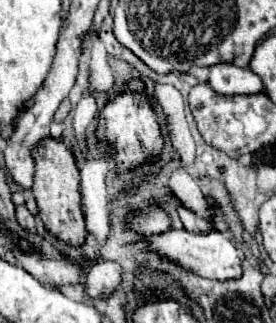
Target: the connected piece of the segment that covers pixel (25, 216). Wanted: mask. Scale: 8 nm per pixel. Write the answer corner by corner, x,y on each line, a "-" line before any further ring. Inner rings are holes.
16,206
16,222
28,230
28,232
34,232
34,216
28,212
26,206

